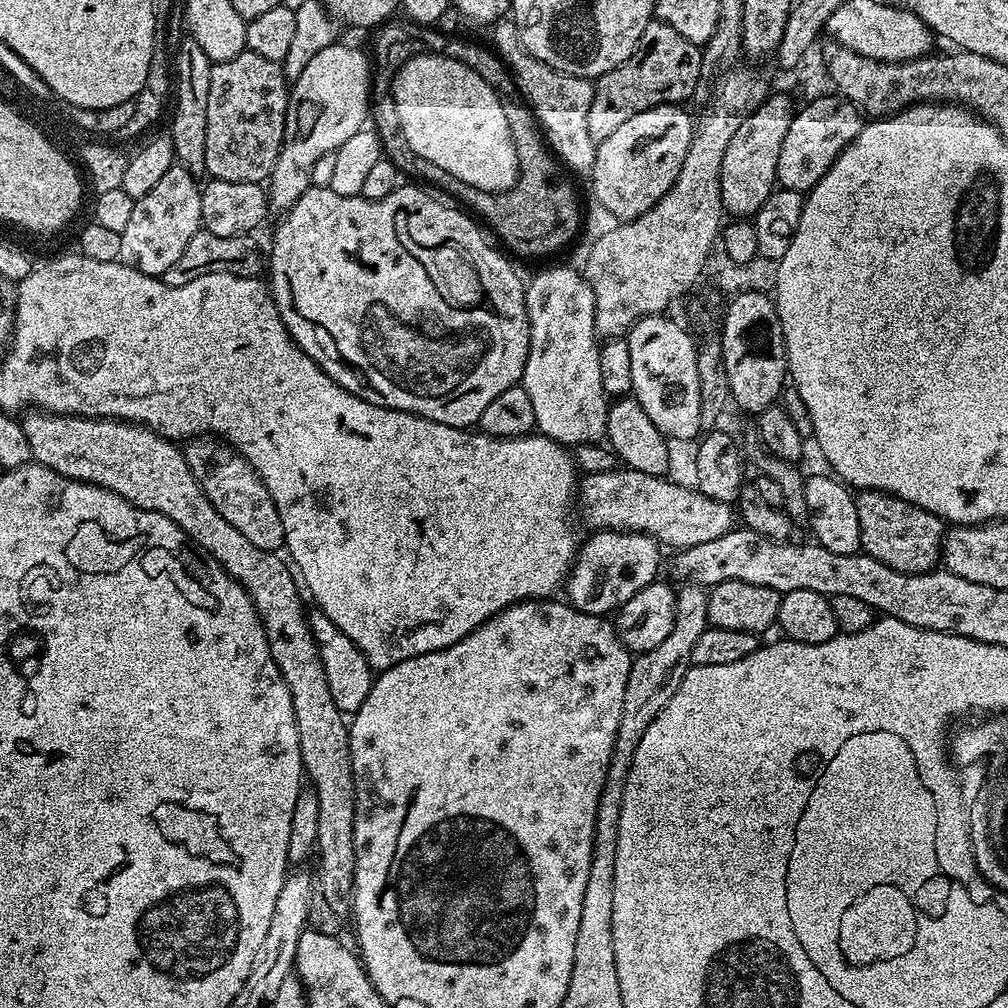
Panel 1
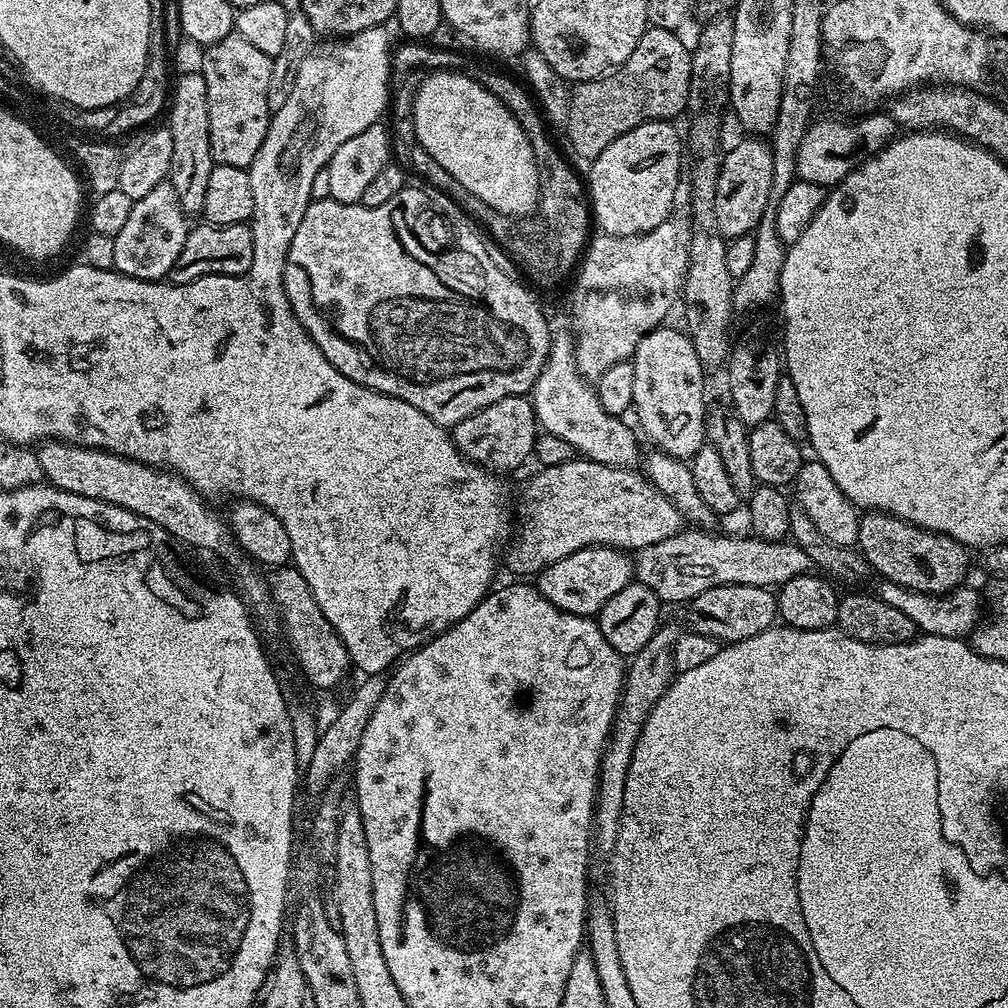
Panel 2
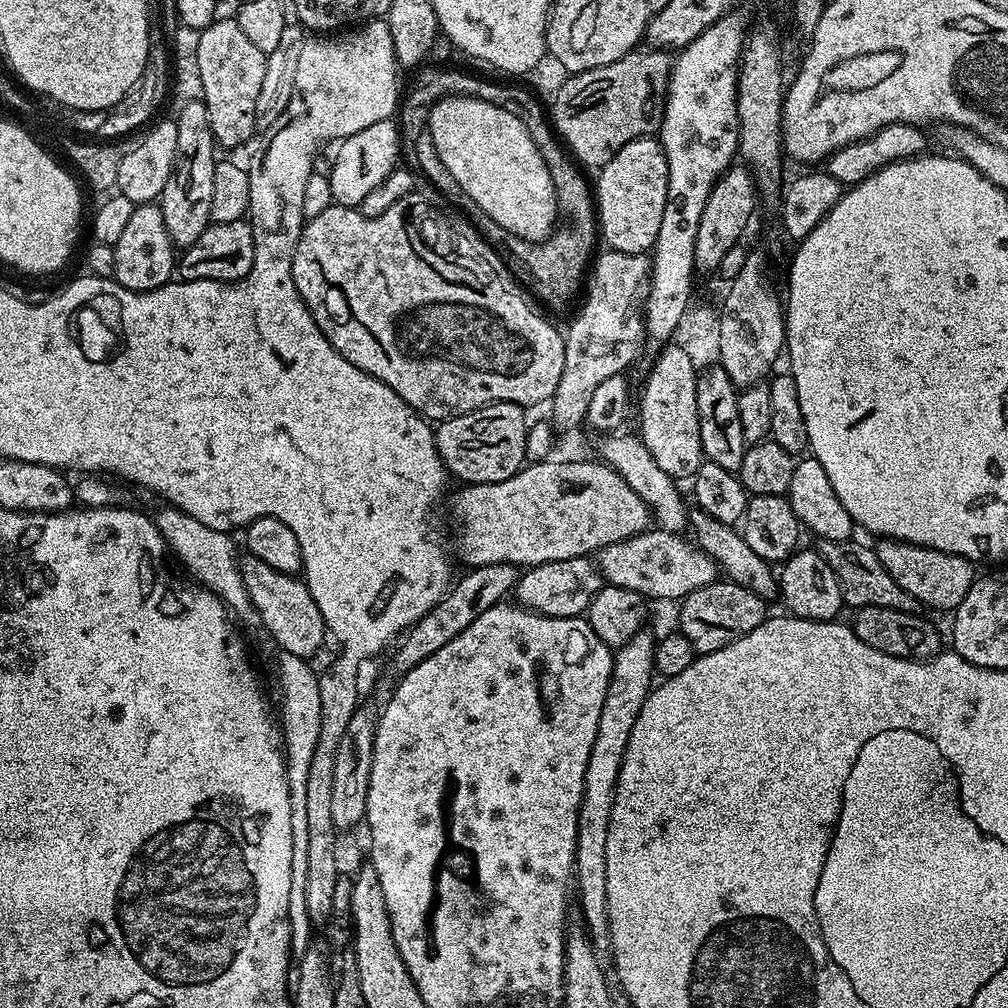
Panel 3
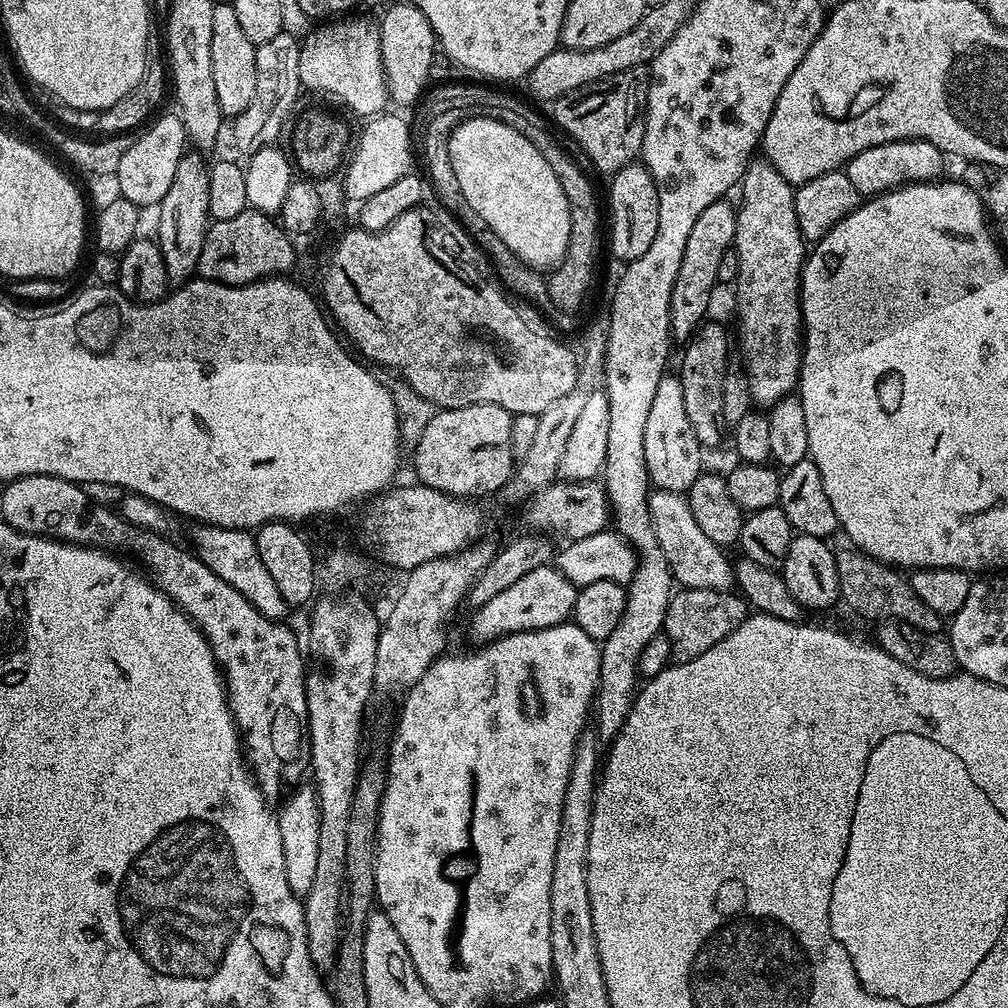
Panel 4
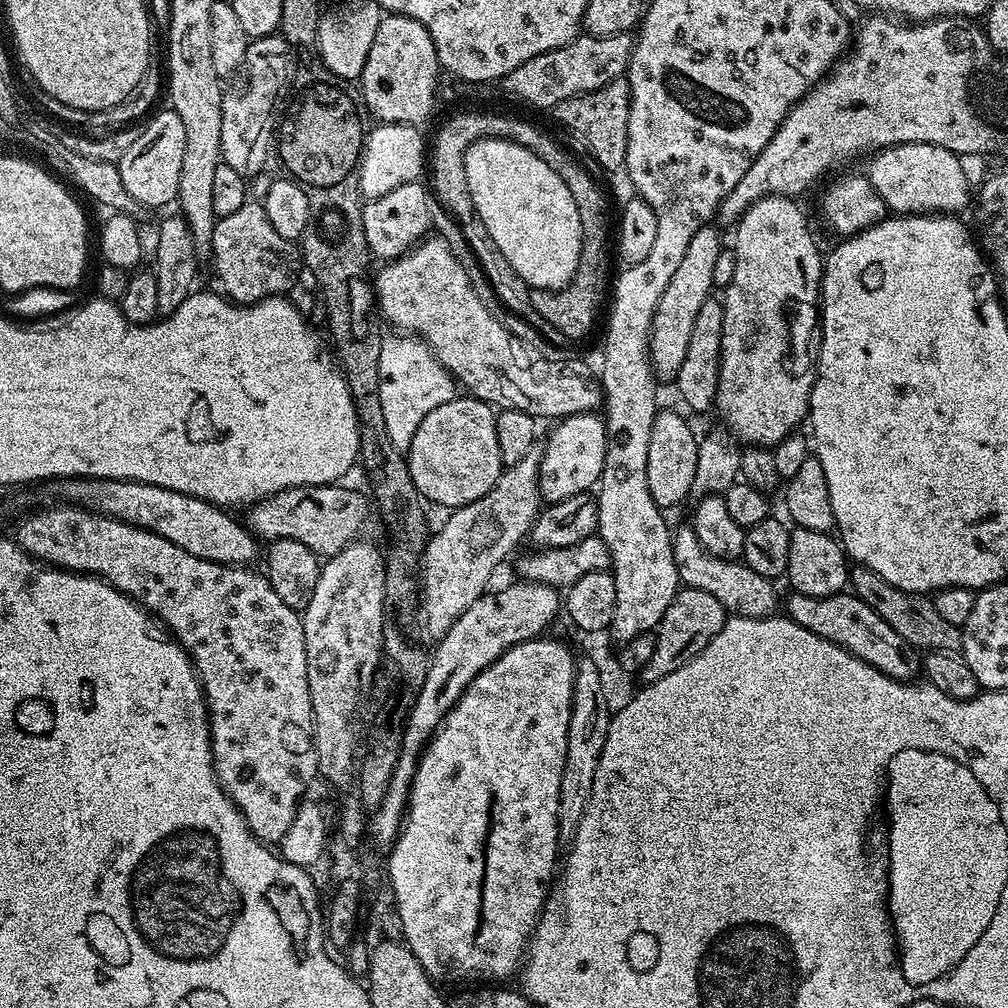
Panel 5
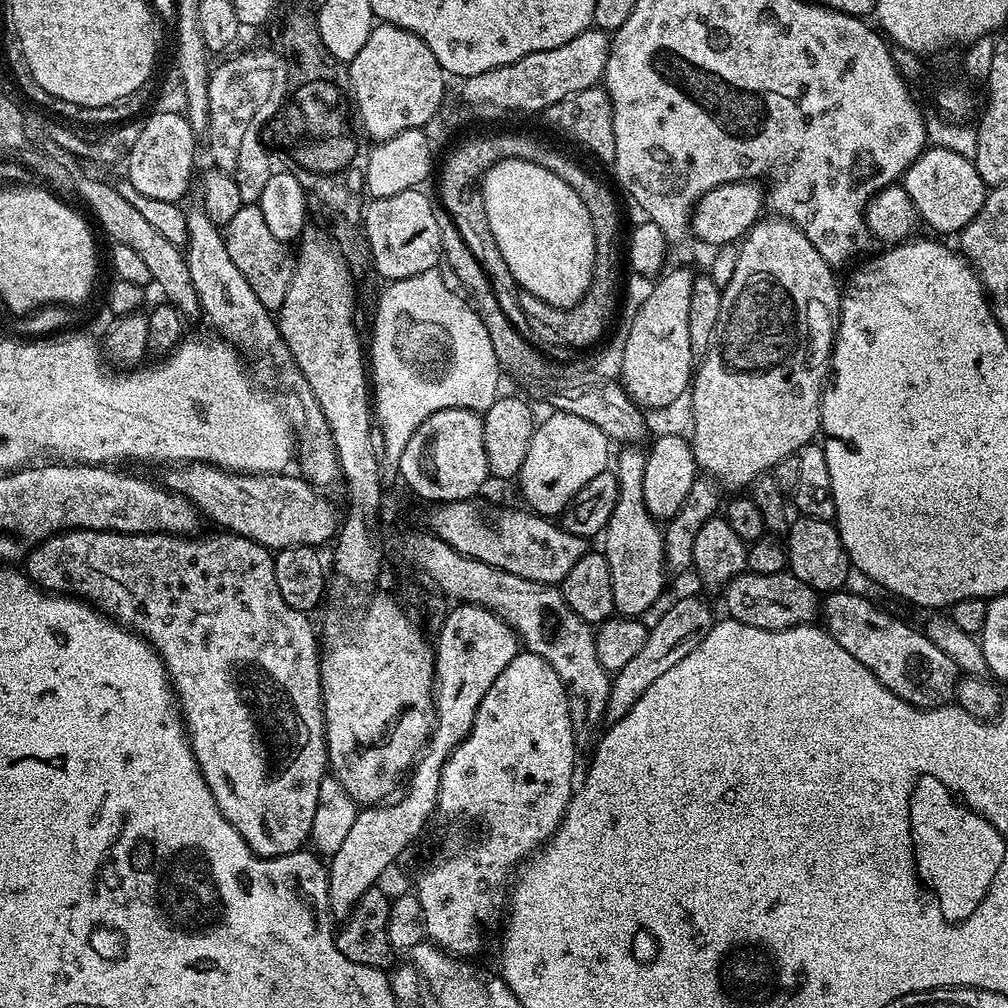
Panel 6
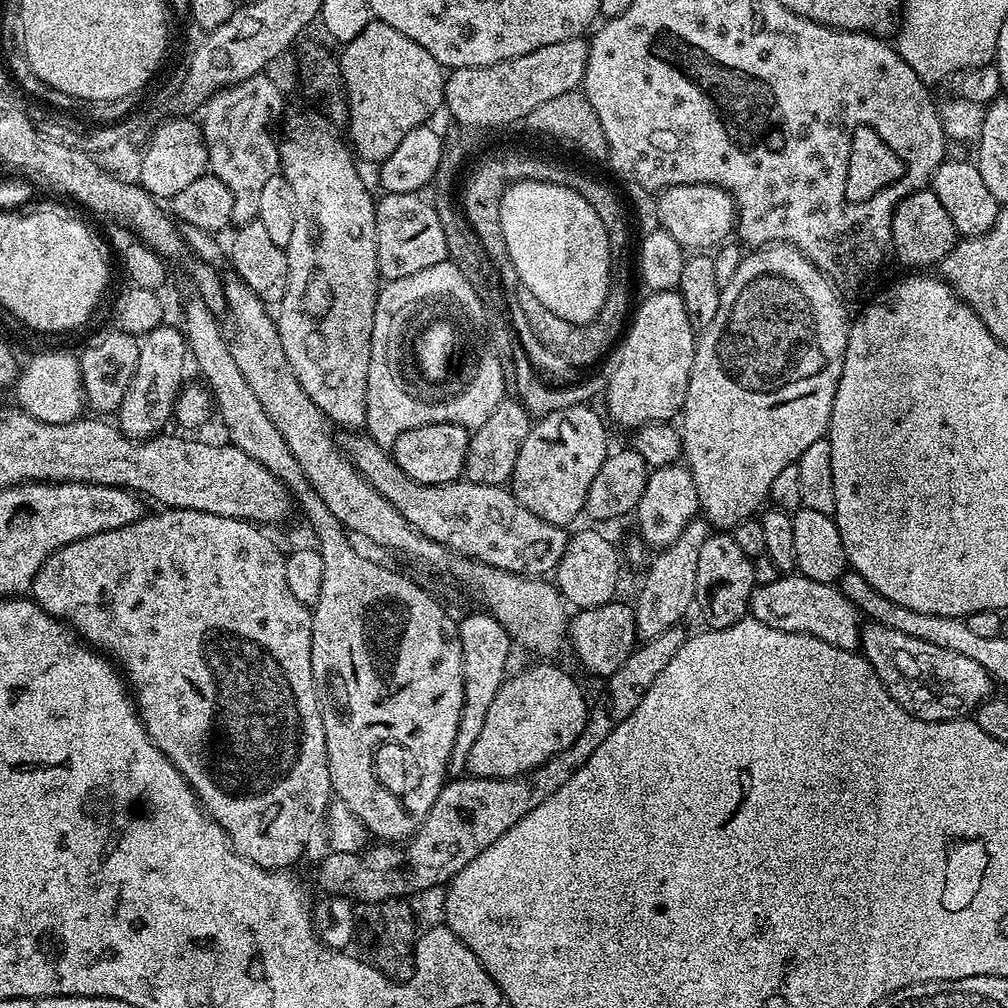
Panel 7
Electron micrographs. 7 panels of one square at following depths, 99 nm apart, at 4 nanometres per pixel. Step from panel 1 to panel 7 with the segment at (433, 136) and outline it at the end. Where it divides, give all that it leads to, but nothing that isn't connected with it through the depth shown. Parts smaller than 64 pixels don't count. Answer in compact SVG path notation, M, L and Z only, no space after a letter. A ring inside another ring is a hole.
M519 180L505 190L500 200L500 217L508 257L530 294L534 294L550 314L558 314L558 318L566 318L566 322L589 324L602 310L608 297L608 286L612 283L610 242L602 218L594 214L594 206L572 188L545 180Z

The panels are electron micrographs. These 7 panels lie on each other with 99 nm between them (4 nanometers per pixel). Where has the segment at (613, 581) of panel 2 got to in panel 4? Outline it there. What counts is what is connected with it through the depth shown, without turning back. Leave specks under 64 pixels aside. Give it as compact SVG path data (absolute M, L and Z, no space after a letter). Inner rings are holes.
M551 563L543 564L534 570L530 570L530 574L525 574L523 578L518 578L518 582L506 586L506 590L494 594L494 598L490 598L490 602L486 602L481 608L475 609L471 613L472 632L480 639L477 641L491 642L500 636L509 636L515 632L542 630L555 624L565 623L571 617L574 610L577 591L576 585L570 582L570 578L566 578L566 574L562 574Z

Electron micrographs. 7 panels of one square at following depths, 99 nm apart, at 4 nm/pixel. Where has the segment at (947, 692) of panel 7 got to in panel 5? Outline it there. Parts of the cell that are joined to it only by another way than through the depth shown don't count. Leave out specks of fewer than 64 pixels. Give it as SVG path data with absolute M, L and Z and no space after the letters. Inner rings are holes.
M848 590L839 592L837 596L810 596L794 591L789 591L787 595L784 598L785 613L795 624L810 630L810 634L818 634L818 638L839 644L841 648L845 648L862 662L874 666L874 670L882 670L882 674L890 678L908 682L915 677L912 675L916 668L918 672L917 653L905 647L898 630L893 630L886 622L882 622L882 618L878 618L878 614L874 614L874 610L870 610L870 606L862 602L862 598Z

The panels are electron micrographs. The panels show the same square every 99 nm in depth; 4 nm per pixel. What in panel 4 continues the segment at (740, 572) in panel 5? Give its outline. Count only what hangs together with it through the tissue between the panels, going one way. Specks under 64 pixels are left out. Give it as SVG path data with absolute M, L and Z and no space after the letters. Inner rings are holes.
M661 488L649 491L650 522L659 546L666 556L672 577L679 587L690 589L722 589L731 591L735 585L734 566L723 553L723 547L711 541L690 511L688 497L683 492L671 492Z

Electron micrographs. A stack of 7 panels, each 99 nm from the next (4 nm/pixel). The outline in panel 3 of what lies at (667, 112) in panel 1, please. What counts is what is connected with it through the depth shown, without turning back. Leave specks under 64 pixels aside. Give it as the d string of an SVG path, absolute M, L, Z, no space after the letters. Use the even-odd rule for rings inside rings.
M651 135L639 136L634 142L626 142L606 166L599 169L600 176L594 180L594 204L598 209L598 232L605 240L607 247L614 252L643 256L651 253L656 244L658 230L662 226L662 218L666 210L666 190L668 189L668 167L666 154L662 150L659 139Z

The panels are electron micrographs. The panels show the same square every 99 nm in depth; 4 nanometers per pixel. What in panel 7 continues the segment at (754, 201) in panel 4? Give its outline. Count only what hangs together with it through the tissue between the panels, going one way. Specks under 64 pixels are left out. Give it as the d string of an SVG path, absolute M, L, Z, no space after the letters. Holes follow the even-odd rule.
M770 244L749 251L734 273L734 278L730 278L730 282L721 287L718 314L714 314L714 322L710 322L710 326L699 333L696 342L694 366L690 366L690 382L686 386L686 398L682 409L684 424L679 425L680 439L684 442L682 456L685 461L688 459L686 467L698 490L700 512L713 529L731 530L743 520L753 519L765 507L774 477L786 466L796 463L802 450L806 450L806 446L827 437L834 394L842 378L842 362L846 358L850 327L850 315L848 316L847 310L844 309L839 295L841 296L841 293L836 285L790 244Z

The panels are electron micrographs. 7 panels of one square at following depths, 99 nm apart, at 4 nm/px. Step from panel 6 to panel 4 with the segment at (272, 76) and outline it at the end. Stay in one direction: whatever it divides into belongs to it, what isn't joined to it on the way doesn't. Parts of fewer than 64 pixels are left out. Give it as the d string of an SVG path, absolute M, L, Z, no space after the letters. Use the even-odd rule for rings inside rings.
M285 30L278 34L278 38L270 38L270 42L262 42L256 45L256 93L246 106L244 113L235 117L231 121L232 132L236 135L236 140L245 148L245 153L251 154L260 148L267 148L277 143L276 139L280 136L280 119L284 116L284 104L292 104L302 93L300 83L300 45L299 39L295 40L290 34L291 31Z

